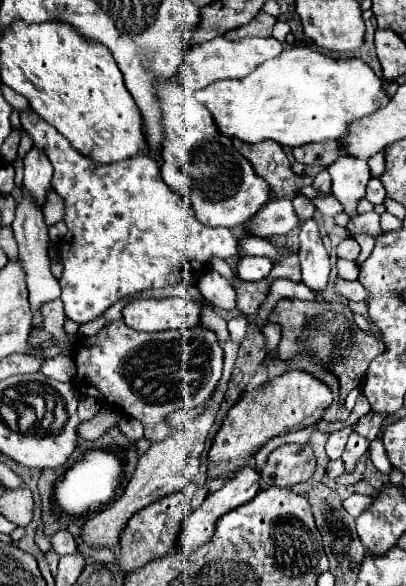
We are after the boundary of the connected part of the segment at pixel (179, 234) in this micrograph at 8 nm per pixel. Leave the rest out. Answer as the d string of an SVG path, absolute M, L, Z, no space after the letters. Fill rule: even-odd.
M20 113L22 129L44 149L54 165L52 189L64 197L68 233L60 241L64 273L60 277L64 313L76 323L100 317L110 305L134 291L198 283L212 259L238 255L238 239L230 229L210 229L196 221L188 203L164 185L160 165L152 157L98 167L80 155L52 125L36 113Z

